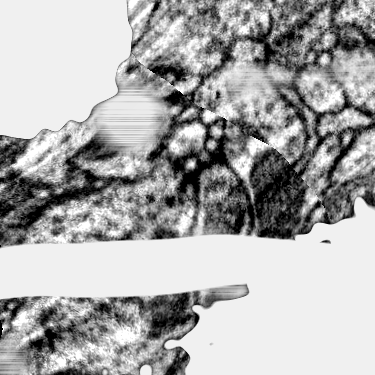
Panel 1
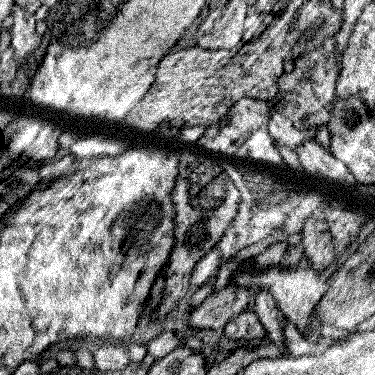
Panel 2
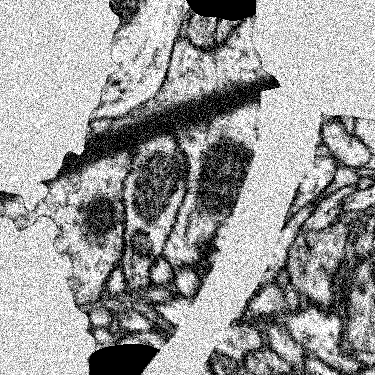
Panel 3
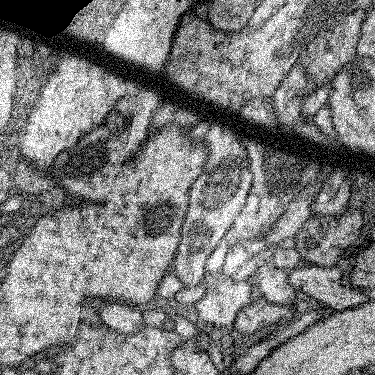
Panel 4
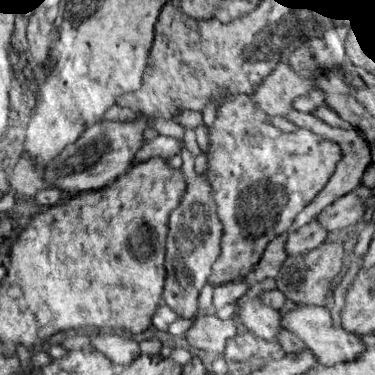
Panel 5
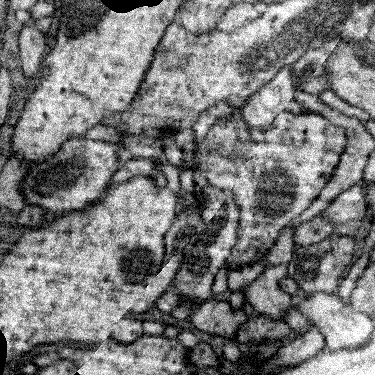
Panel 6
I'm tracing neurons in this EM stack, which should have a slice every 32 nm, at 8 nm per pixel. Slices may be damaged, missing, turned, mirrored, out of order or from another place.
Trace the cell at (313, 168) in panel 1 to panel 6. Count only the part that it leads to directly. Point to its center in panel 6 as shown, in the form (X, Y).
(314, 232)

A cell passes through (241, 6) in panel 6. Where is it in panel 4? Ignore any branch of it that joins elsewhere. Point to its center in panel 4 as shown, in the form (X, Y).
(266, 9)

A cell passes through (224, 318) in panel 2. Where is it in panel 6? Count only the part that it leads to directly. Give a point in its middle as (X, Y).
(214, 317)

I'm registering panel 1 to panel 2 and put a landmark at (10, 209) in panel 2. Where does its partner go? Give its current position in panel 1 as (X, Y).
(28, 218)

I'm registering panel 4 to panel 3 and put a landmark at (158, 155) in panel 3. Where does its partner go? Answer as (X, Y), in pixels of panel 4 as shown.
(226, 154)

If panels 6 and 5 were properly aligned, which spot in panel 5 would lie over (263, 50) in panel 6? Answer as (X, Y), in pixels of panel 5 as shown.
(260, 42)

